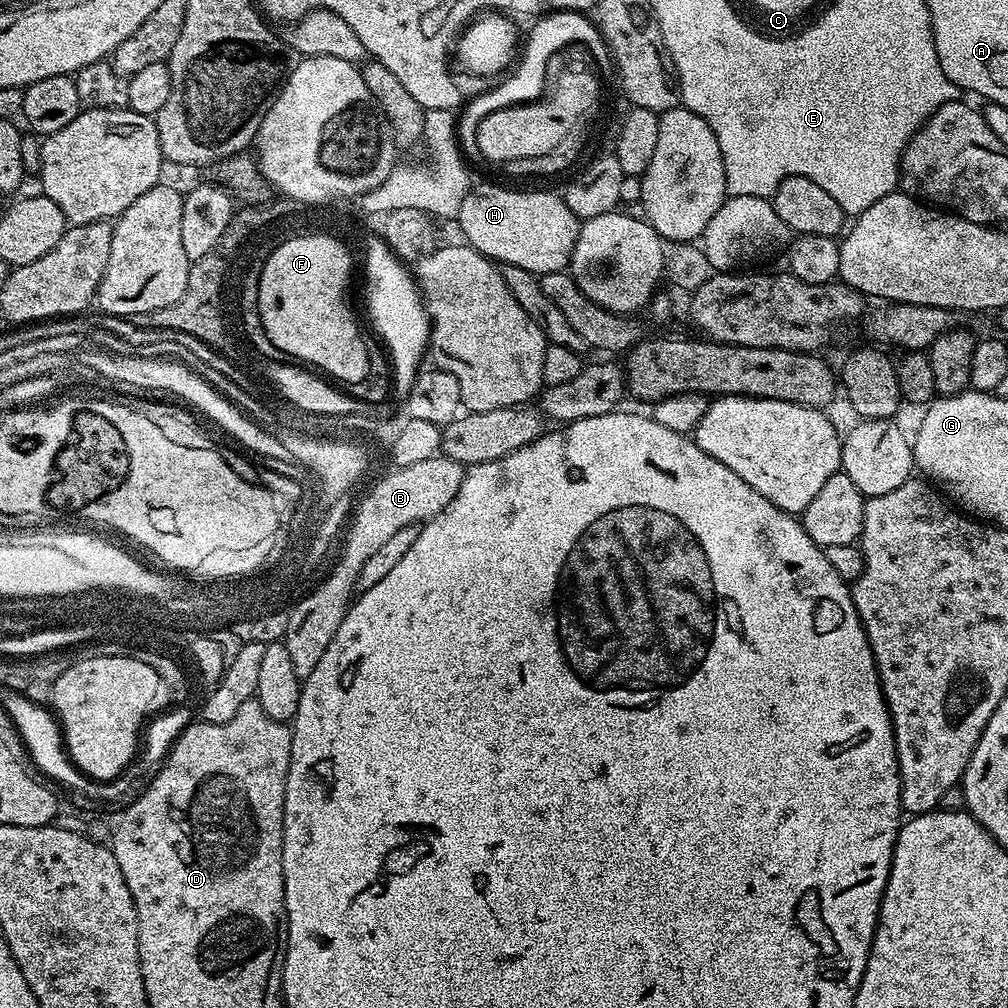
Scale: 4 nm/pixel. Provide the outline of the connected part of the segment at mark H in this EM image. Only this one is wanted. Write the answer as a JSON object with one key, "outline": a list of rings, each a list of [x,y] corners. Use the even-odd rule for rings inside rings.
{"outline":[[[480,184],[466,194],[460,207],[458,223],[464,231],[463,239],[489,260],[500,266],[522,266],[522,270],[530,270],[541,277],[551,272],[563,272],[571,265],[582,222],[570,210],[570,206],[566,206],[563,195],[556,193],[555,196],[552,192],[515,192],[512,188],[499,188],[496,184]]]}

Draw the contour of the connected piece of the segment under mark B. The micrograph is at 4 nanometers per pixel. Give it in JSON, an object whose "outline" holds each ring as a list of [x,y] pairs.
{"outline":[[[437,454],[426,458],[426,462],[414,462],[414,466],[402,466],[401,469],[385,471],[380,481],[365,494],[355,505],[350,516],[350,523],[343,533],[344,549],[339,549],[332,565],[333,578],[316,592],[307,603],[296,609],[290,626],[286,626],[282,642],[290,654],[290,662],[294,662],[294,674],[306,677],[314,666],[318,666],[322,654],[326,654],[326,646],[338,634],[338,626],[342,626],[340,616],[344,603],[352,603],[357,591],[356,583],[362,566],[366,566],[370,554],[375,554],[380,547],[398,530],[406,530],[423,525],[433,520],[458,494],[458,486],[464,481],[465,465],[452,461],[450,457]]]}

